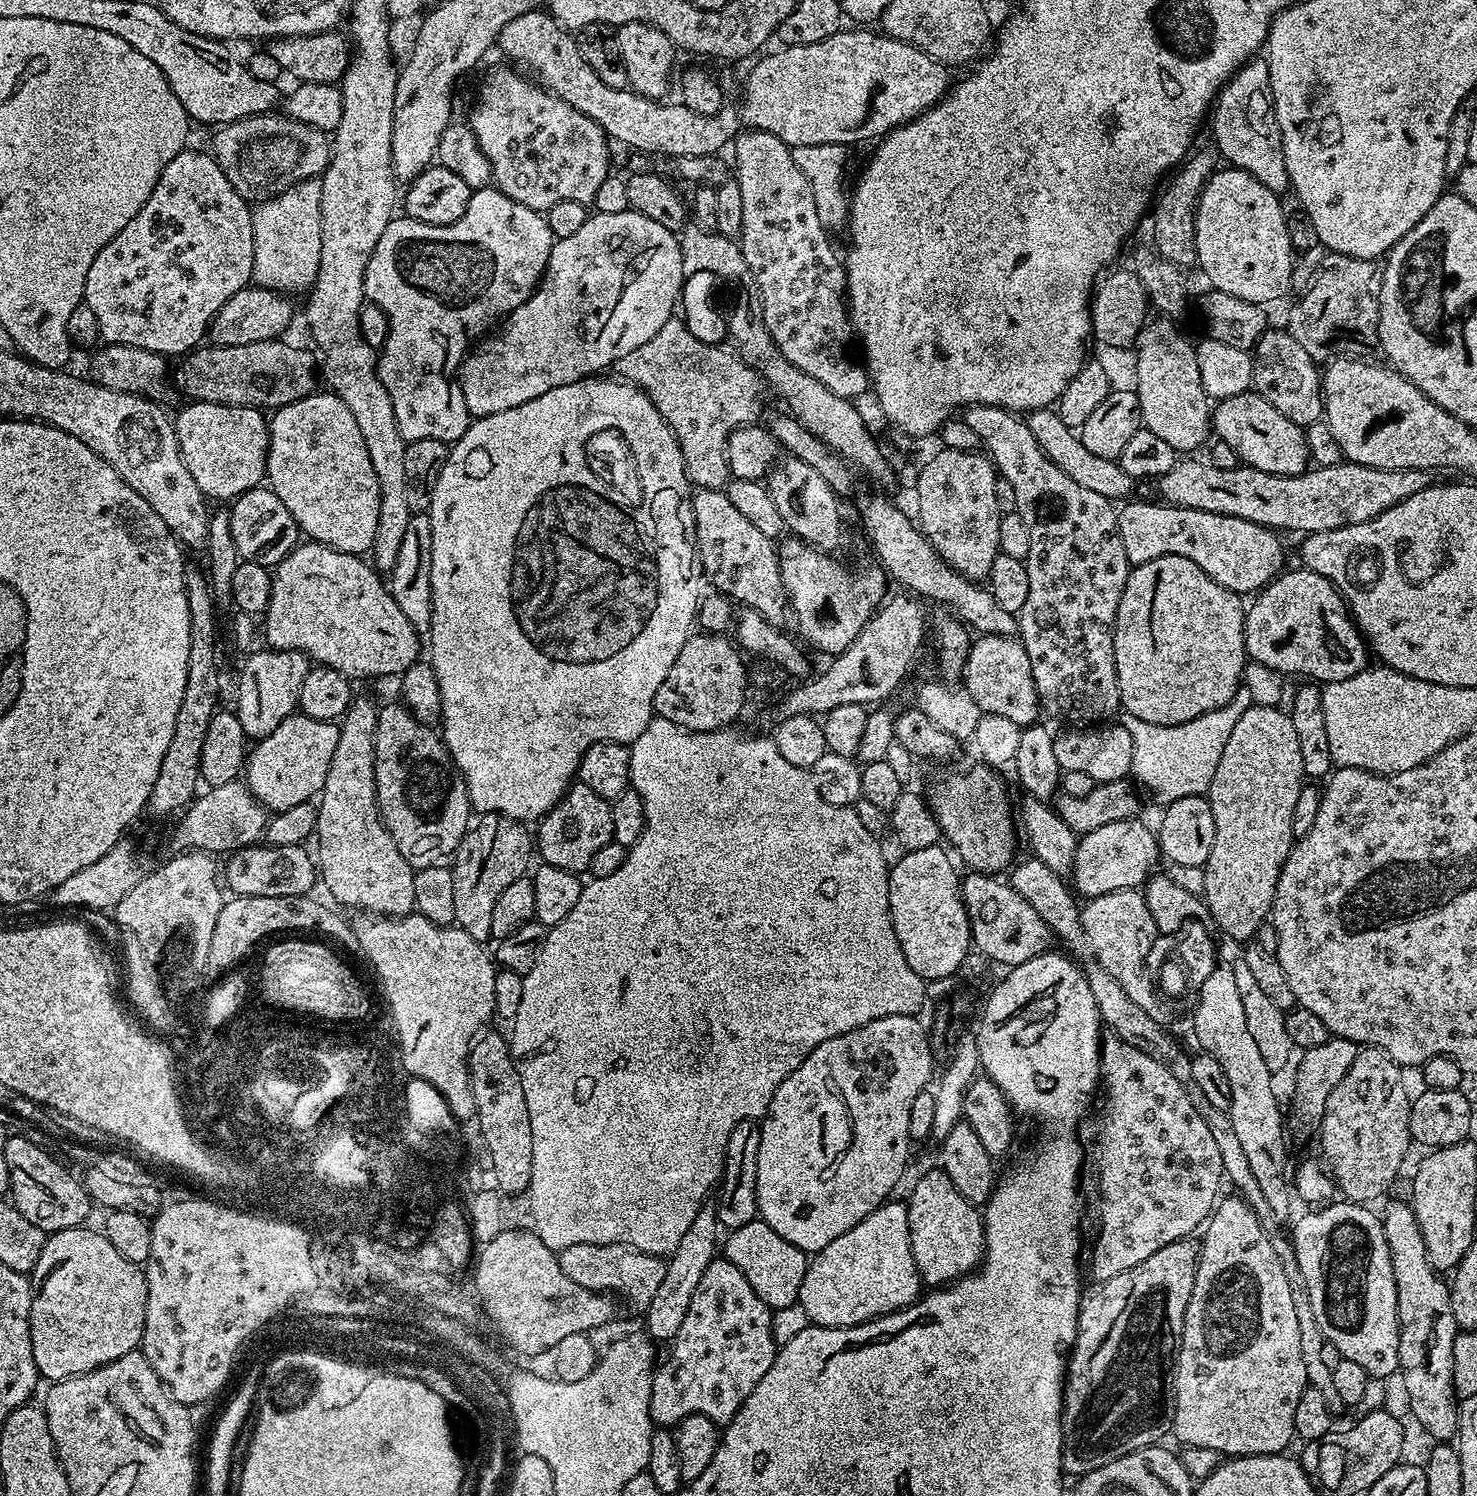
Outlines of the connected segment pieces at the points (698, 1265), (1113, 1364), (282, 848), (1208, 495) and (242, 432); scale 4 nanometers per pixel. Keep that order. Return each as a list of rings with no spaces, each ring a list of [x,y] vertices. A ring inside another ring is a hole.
[[[705,1202],[694,1214],[694,1222],[686,1229],[686,1234],[678,1241],[676,1249],[667,1257],[668,1269],[666,1278],[662,1278],[658,1290],[654,1294],[654,1302],[650,1302],[646,1315],[643,1317],[647,1335],[653,1341],[671,1342],[676,1339],[678,1330],[682,1330],[682,1322],[686,1318],[686,1310],[690,1310],[690,1298],[694,1298],[694,1289],[706,1274],[706,1266],[718,1256],[718,1240],[716,1235],[722,1232],[722,1225],[716,1217],[716,1204]]]
[[[1195,1239],[1170,1242],[1170,1246],[1162,1246],[1162,1250],[1154,1250],[1146,1262],[1138,1262],[1138,1266],[1130,1266],[1130,1270],[1114,1274],[1114,1278],[1103,1281],[1097,1292],[1083,1297],[1080,1305],[1080,1317],[1076,1327],[1076,1341],[1072,1343],[1072,1350],[1068,1357],[1068,1367],[1064,1378],[1064,1408],[1060,1411],[1060,1425],[1062,1426],[1062,1458],[1060,1466],[1069,1477],[1085,1476],[1090,1470],[1098,1470],[1098,1466],[1106,1466],[1106,1462],[1114,1462],[1126,1454],[1139,1448],[1151,1448],[1159,1445],[1165,1435],[1169,1435],[1172,1427],[1172,1378],[1176,1367],[1176,1354],[1180,1351],[1180,1339],[1186,1322],[1186,1306],[1190,1306],[1190,1294],[1194,1294],[1194,1278],[1200,1261],[1200,1246]]]
[[[257,842],[248,848],[239,848],[227,857],[228,865],[223,865],[222,880],[229,893],[237,896],[307,896],[318,884],[318,864],[306,850],[296,845],[274,845]]]
[[[1196,458],[1177,459],[1170,471],[1158,477],[1158,484],[1160,484],[1159,499],[1163,503],[1177,508],[1193,508],[1194,510],[1206,510],[1223,516],[1242,518],[1246,522],[1254,522],[1264,528],[1279,530],[1281,533],[1325,532],[1326,530],[1345,528],[1351,524],[1370,522],[1374,518],[1378,518],[1378,514],[1390,510],[1390,506],[1398,506],[1398,502],[1432,487],[1434,483],[1431,471],[1423,472],[1417,468],[1408,468],[1403,472],[1402,470],[1371,468],[1370,466],[1345,462],[1338,466],[1326,466],[1325,468],[1312,466],[1296,476],[1275,476],[1269,472],[1247,466],[1237,466],[1234,470],[1218,470],[1218,466],[1208,463],[1207,459],[1192,459]]]
[[[188,402],[185,405],[185,408],[174,416],[176,437],[180,453],[186,462],[186,470],[190,470],[190,478],[198,482],[198,490],[204,493],[209,501],[231,502],[246,490],[257,487],[268,471],[268,420],[265,413],[258,408],[210,402]]]

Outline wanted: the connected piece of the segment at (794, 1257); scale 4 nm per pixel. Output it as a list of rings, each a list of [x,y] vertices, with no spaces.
[[[759,1218],[746,1222],[746,1226],[731,1229],[727,1235],[728,1241],[725,1244],[723,1241],[722,1244],[723,1259],[742,1270],[754,1294],[758,1294],[758,1298],[762,1298],[762,1302],[766,1302],[768,1308],[785,1308],[799,1301],[802,1278],[806,1278],[806,1270],[810,1263],[809,1253],[786,1242],[782,1234],[770,1230],[770,1226],[766,1226],[766,1222]]]

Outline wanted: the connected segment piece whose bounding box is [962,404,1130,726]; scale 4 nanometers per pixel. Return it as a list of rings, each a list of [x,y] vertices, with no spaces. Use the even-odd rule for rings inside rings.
[[[969,404],[963,409],[962,418],[970,430],[980,439],[983,451],[987,453],[996,470],[999,479],[1010,482],[1010,487],[1014,489],[1014,502],[1016,511],[1020,513],[1022,522],[1026,522],[1026,530],[1030,530],[1030,554],[1023,561],[1026,566],[1026,574],[1030,574],[1030,594],[1026,598],[1026,606],[1018,613],[1018,639],[1024,645],[1026,654],[1030,654],[1030,670],[1034,678],[1034,686],[1038,690],[1041,709],[1048,712],[1056,720],[1065,720],[1068,726],[1096,726],[1101,722],[1108,722],[1121,711],[1120,691],[1118,690],[1118,670],[1114,662],[1114,638],[1112,632],[1116,628],[1116,615],[1118,606],[1122,602],[1122,590],[1126,590],[1126,582],[1130,565],[1126,558],[1126,550],[1122,550],[1120,535],[1116,533],[1116,513],[1113,501],[1102,498],[1102,494],[1094,494],[1094,490],[1085,490],[1070,478],[1070,474],[1062,474],[1050,458],[1038,446],[1038,438],[1030,434],[1030,426],[1027,419],[1021,418],[1015,412],[1009,412],[1006,408],[996,406],[986,406],[985,404]]]

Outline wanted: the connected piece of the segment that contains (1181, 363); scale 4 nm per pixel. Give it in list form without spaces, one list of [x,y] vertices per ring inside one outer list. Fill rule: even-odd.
[[[1156,318],[1141,332],[1135,349],[1134,391],[1140,403],[1143,427],[1148,428],[1150,434],[1158,434],[1177,454],[1192,454],[1195,448],[1203,449],[1209,443],[1210,401],[1206,390],[1202,390],[1193,341],[1188,341],[1176,328],[1179,327],[1173,321]]]

